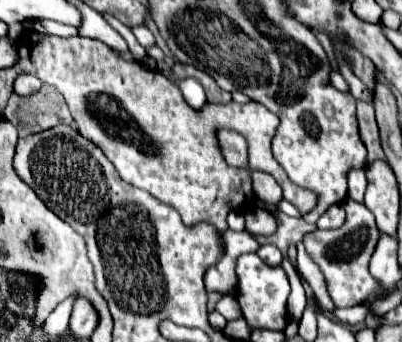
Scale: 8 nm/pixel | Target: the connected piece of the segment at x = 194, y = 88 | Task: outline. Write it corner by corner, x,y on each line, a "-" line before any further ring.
186,79
186,81
178,81
178,87
186,99
186,103
192,107
192,109
202,109
204,103
206,103
206,95
204,95
204,89
202,85
196,81
196,79

